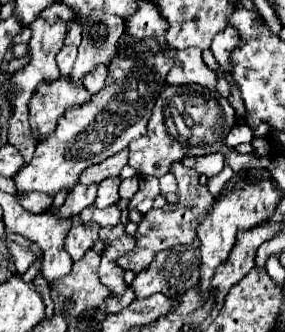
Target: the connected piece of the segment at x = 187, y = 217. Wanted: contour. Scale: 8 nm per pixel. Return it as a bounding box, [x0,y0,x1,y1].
[116,161,214,275]

